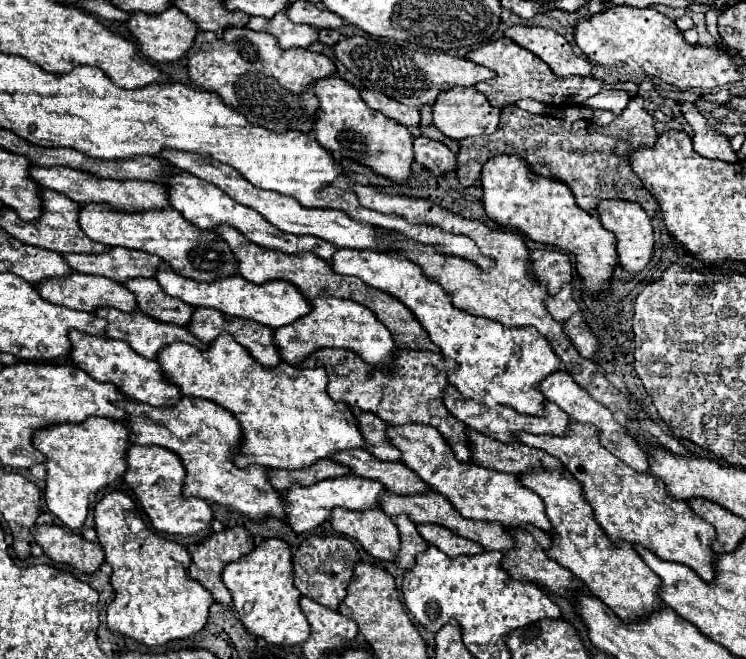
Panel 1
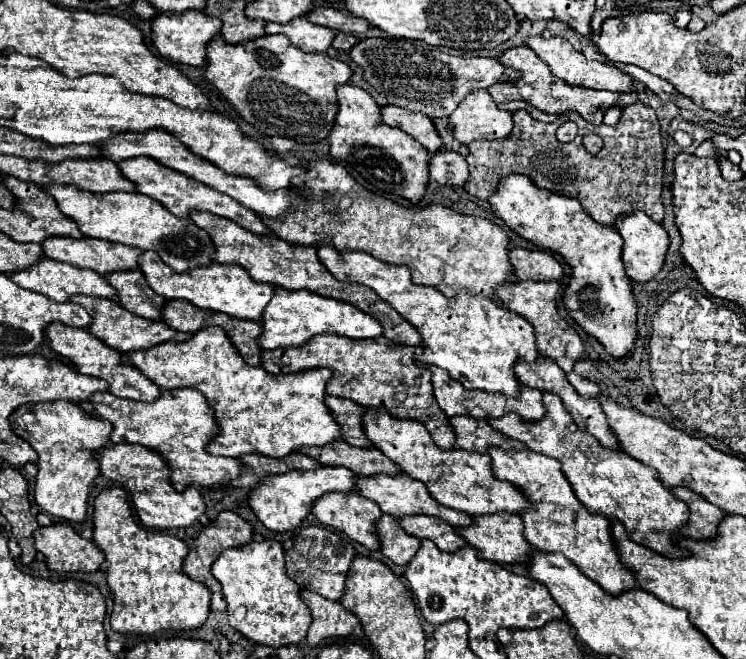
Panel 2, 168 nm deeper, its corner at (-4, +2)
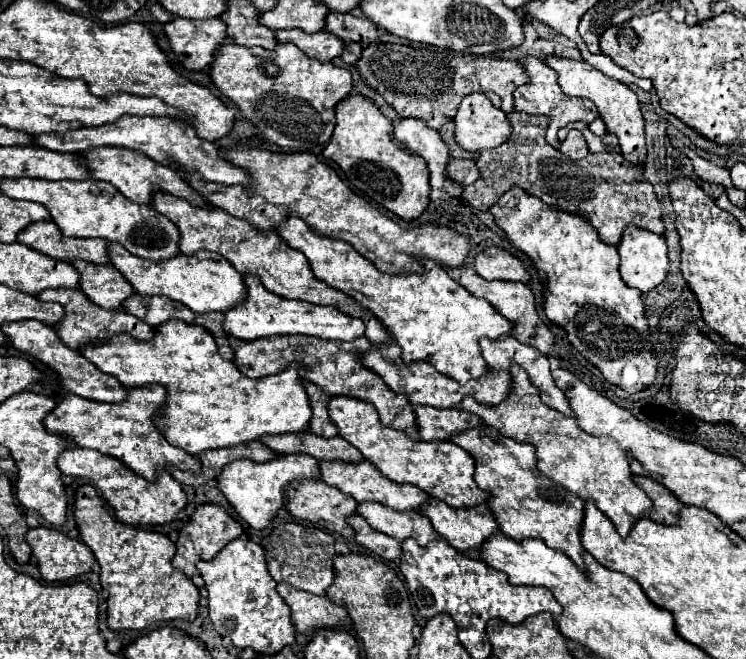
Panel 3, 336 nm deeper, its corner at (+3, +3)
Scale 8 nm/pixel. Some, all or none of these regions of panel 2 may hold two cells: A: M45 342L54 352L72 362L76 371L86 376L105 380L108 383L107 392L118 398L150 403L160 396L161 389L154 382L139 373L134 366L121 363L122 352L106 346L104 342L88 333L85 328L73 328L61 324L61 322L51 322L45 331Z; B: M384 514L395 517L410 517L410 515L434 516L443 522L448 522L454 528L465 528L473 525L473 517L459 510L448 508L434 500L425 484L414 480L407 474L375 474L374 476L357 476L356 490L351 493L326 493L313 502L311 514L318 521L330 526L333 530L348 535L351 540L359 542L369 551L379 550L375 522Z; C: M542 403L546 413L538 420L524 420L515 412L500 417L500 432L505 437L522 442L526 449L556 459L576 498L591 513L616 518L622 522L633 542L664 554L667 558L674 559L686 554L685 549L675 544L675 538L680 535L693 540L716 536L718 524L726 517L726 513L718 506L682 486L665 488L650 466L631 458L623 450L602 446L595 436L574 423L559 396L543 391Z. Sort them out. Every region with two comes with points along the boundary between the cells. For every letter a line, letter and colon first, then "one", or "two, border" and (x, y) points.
A: one
B: two, border (356, 490), (368, 499), (371, 499), (382, 512)
C: two, border (669, 489), (688, 510), (685, 523), (679, 529), (680, 534)

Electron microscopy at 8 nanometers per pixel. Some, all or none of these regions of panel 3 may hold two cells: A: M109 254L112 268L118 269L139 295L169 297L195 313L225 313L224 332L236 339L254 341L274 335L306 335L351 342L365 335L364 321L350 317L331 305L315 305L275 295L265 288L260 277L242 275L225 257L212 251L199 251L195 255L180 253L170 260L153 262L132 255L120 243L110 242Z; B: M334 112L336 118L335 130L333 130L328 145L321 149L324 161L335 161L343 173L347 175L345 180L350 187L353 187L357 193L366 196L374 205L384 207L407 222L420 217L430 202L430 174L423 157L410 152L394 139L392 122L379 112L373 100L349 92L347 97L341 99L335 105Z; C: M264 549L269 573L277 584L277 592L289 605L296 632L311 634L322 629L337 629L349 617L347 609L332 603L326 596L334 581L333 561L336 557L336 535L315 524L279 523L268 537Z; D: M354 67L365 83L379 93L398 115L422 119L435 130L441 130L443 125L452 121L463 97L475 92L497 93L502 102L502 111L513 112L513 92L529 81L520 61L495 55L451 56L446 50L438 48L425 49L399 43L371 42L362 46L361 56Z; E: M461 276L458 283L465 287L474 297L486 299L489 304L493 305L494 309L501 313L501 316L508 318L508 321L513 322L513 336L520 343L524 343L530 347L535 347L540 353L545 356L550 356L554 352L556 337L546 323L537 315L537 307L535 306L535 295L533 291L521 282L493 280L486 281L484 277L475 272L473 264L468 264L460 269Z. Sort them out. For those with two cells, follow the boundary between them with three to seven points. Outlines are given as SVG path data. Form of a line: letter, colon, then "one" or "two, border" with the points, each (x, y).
A: two, border (244, 276), (247, 292), (246, 299), (225, 313)
B: one
C: two, border (278, 584), (280, 582), (291, 584), (297, 588), (325, 596)
D: one
E: one

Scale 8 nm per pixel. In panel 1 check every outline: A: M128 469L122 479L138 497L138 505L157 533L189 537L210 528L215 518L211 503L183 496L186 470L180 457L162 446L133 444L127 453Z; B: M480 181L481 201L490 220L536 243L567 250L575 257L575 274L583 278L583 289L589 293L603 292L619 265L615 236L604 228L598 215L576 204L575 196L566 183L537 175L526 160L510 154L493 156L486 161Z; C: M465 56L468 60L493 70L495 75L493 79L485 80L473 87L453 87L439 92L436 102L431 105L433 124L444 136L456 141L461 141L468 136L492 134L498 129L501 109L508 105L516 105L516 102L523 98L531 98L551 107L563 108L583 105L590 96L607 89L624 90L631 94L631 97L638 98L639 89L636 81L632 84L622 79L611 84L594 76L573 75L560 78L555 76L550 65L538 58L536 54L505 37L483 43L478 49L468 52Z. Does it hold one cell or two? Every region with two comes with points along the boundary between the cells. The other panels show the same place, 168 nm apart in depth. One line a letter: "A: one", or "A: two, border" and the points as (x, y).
A: one
B: one
C: two, border (472, 87), (475, 87), (493, 105), (500, 109)

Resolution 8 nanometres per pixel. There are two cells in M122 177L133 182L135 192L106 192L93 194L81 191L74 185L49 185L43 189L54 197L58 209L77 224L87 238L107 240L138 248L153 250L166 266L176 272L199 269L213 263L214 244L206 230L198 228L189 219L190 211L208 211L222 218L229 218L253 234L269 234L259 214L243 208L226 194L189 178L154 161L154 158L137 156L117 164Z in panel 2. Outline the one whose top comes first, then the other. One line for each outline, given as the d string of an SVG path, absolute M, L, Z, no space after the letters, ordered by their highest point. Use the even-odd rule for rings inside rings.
M137 156L122 160L117 166L122 173L122 177L134 183L134 186L136 186L135 192L153 198L177 218L189 218L190 211L208 211L216 216L229 218L229 220L236 222L236 224L253 234L270 233L270 229L262 223L259 214L243 208L242 205L239 205L239 202L231 200L226 194L218 193L218 190L213 190L210 186L189 178L186 174L163 166L160 162L154 161L154 158Z
M49 185L43 189L54 197L58 209L77 224L87 238L107 240L138 248L153 250L166 266L176 272L199 269L213 263L214 244L206 230L198 228L189 218L177 218L164 206L138 192L106 192L93 194L74 185Z

